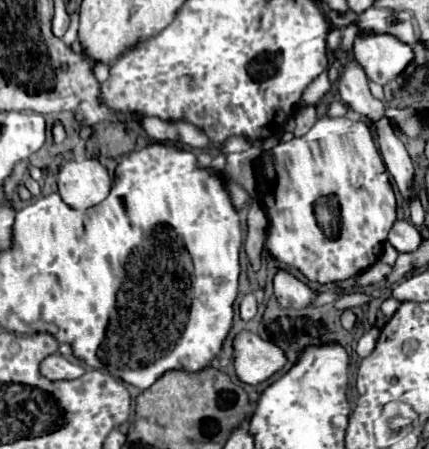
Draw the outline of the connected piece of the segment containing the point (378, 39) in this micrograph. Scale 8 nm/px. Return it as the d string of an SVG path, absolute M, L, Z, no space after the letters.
M363 29L355 37L353 57L371 81L385 85L407 67L413 49L389 33L367 33Z

